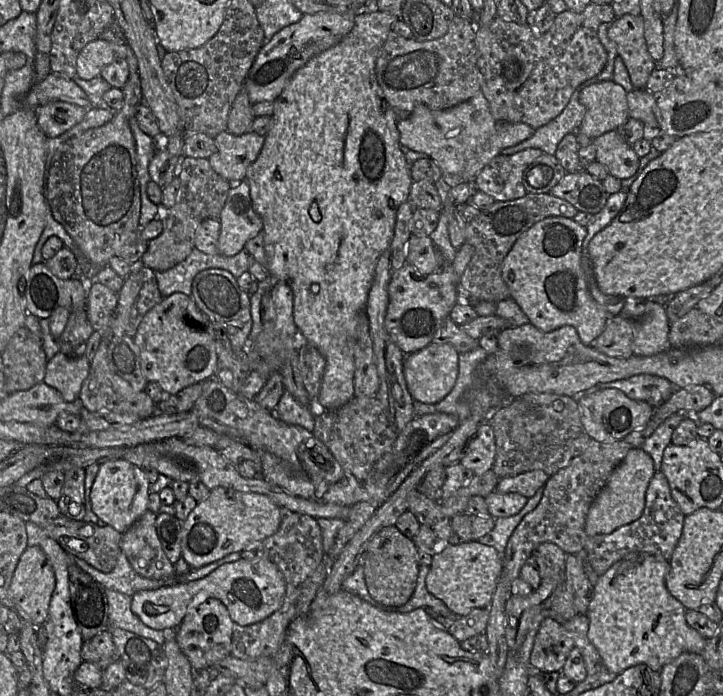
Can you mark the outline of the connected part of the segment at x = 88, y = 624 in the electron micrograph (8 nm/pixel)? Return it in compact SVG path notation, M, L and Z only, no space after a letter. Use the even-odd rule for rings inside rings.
M69 567L69 596L74 620L84 641L108 631L105 587L80 567Z

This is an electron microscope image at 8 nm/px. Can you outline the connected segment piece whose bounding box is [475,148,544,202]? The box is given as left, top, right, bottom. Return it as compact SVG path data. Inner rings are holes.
M528 148L511 155L499 154L477 175L476 186L496 202L515 200L526 195L523 174L526 168L544 152Z

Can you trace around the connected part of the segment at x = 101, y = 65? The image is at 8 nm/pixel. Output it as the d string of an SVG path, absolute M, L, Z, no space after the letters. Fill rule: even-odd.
M95 39L78 53L77 76L83 80L92 80L100 76L102 70L111 64L114 58L110 43L103 39Z

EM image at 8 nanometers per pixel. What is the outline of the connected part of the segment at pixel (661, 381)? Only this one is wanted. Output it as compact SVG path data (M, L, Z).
M639 374L627 379L596 384L592 388L596 388L596 390L616 388L633 400L649 403L652 389L660 391L662 397L668 400L676 387L666 378L650 374Z

